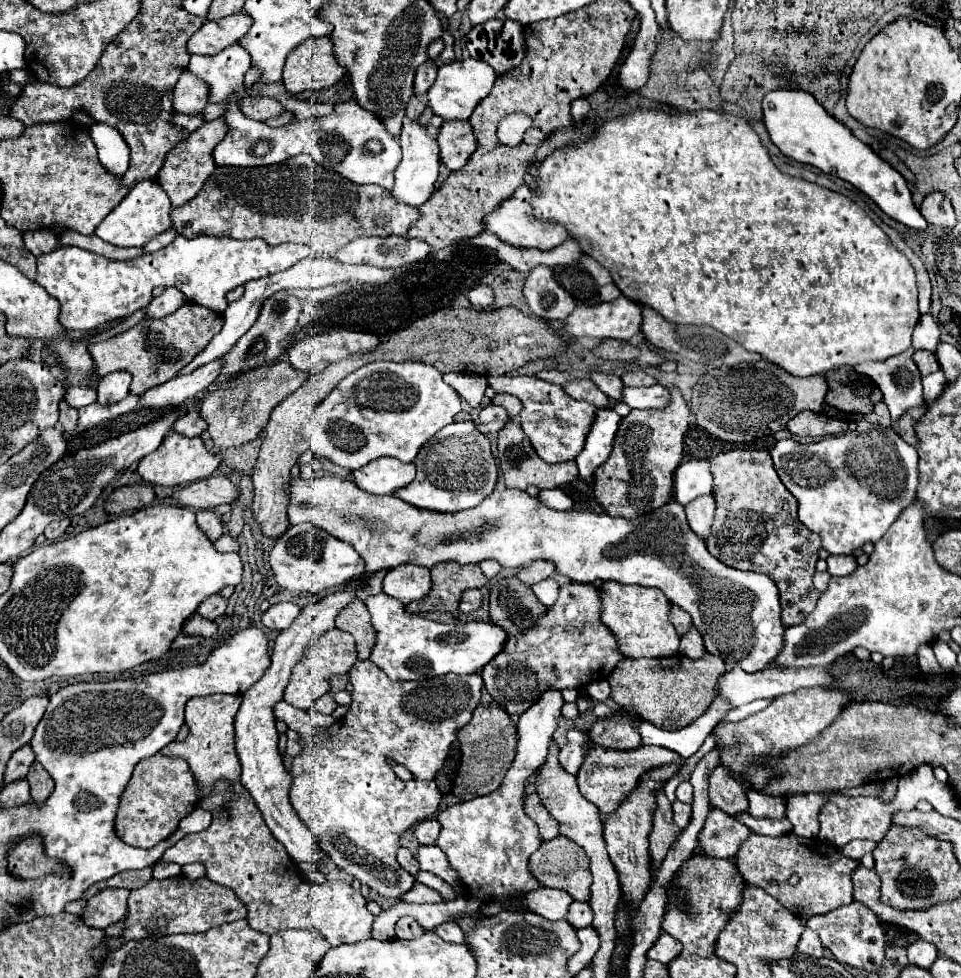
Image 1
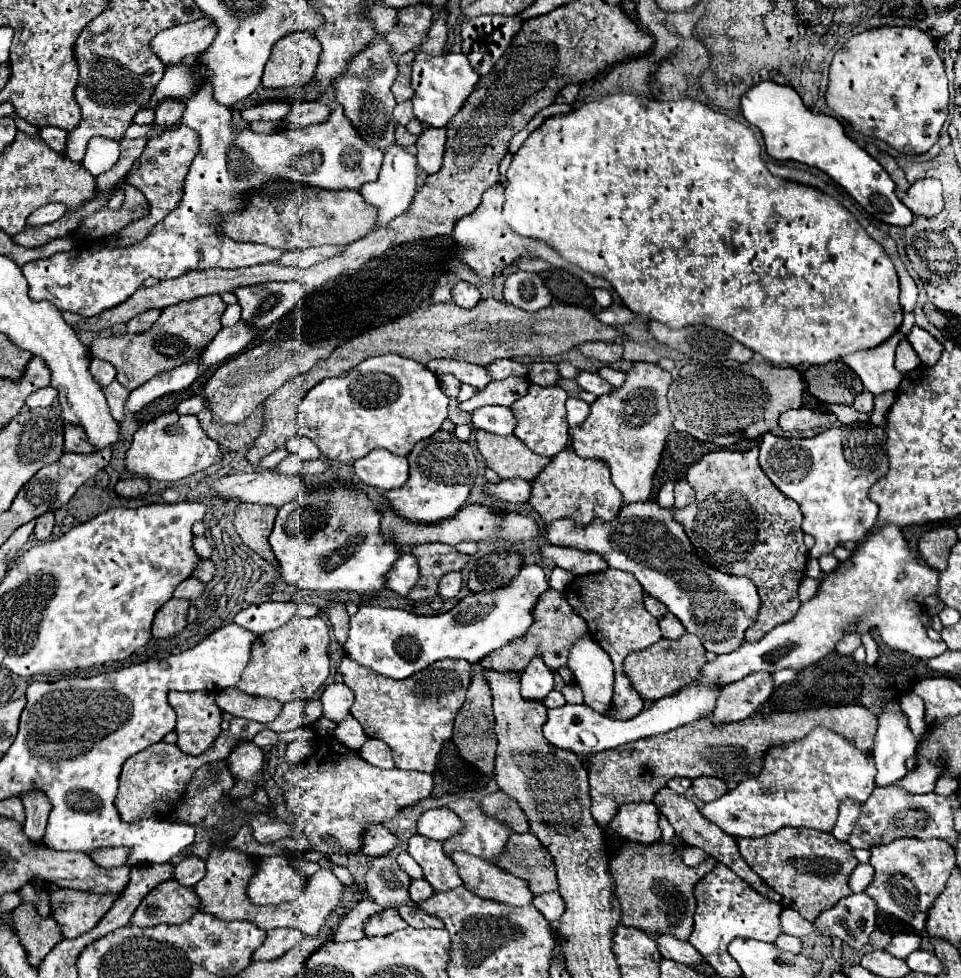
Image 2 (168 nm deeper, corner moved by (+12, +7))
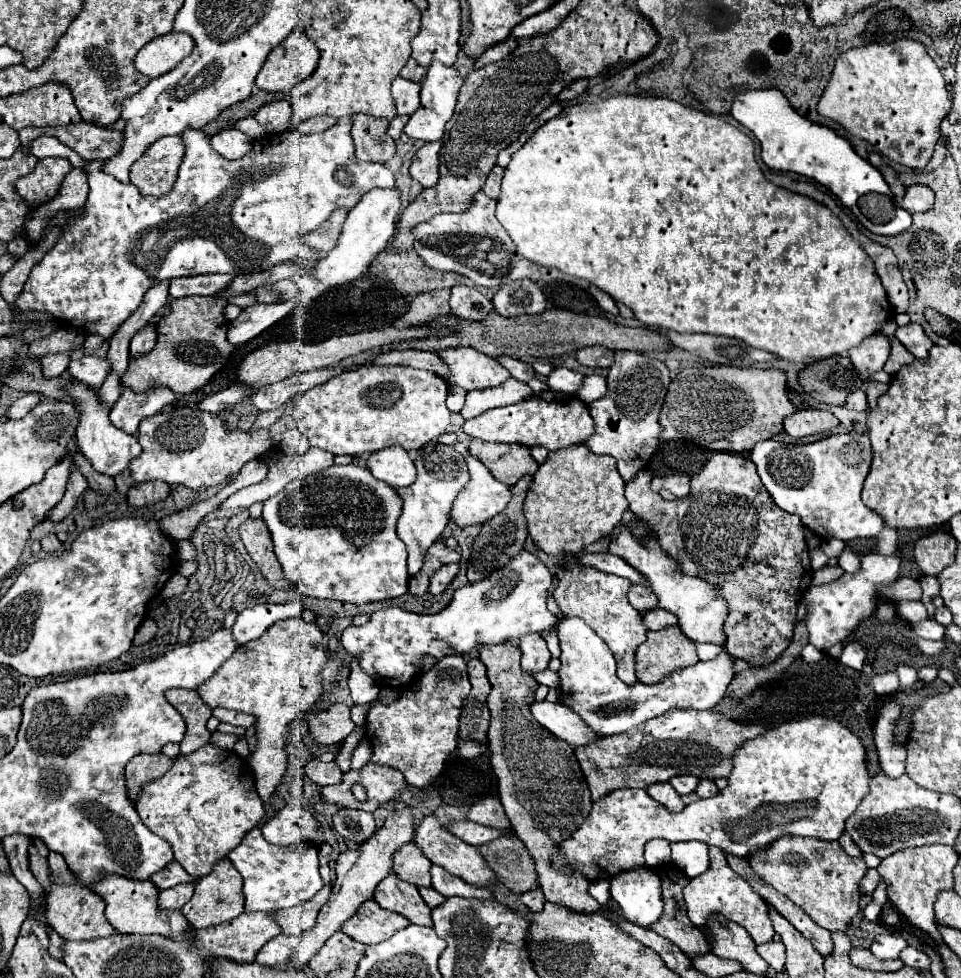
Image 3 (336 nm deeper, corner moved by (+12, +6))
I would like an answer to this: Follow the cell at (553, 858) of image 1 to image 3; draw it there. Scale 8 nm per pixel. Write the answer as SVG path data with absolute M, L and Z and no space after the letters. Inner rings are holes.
M506 833L492 843L482 845L480 853L488 867L496 873L498 881L510 891L528 893L538 887L536 861L514 833Z

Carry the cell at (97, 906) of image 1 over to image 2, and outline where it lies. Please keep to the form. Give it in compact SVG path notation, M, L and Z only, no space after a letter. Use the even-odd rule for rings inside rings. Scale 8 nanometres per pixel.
M56 890L50 894L50 914L58 922L64 938L78 938L92 930L112 908L114 896L98 896L74 890Z

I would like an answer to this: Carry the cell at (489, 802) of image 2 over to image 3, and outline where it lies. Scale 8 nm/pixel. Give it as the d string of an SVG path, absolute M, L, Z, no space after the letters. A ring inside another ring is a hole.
M486 797L486 799L478 801L476 805L472 805L468 811L468 819L474 823L480 823L480 825L486 825L486 827L500 829L504 833L512 831L510 819L506 817L498 797Z

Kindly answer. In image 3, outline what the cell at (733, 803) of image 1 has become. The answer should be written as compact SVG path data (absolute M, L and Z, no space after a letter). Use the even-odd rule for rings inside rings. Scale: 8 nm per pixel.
M700 779L698 787L696 787L696 795L698 795L698 797L714 797L716 793L718 793L718 787L716 787L714 781L710 781L710 779Z

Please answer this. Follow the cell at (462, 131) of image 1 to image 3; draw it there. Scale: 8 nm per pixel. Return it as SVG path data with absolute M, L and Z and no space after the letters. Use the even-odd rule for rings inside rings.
M434 141L434 143L426 143L424 147L420 147L412 159L410 165L410 175L422 183L422 187L432 187L438 181L438 151L440 151L442 143Z

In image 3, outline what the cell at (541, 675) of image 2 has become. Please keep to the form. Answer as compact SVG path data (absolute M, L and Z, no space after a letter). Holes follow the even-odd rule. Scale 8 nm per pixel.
M524 635L520 639L520 651L522 651L522 671L528 675L536 675L544 669L548 669L550 661L550 651L546 647L546 641L538 635Z

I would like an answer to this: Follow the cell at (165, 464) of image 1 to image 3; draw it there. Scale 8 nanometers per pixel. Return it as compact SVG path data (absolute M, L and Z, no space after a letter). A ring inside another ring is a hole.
M178 407L174 411L146 417L138 429L138 443L142 445L142 453L130 463L130 473L136 483L158 479L170 485L182 483L194 491L224 483L226 477L242 469L244 463L274 449L268 443L266 429L254 431L252 435L228 431L218 415L192 407Z

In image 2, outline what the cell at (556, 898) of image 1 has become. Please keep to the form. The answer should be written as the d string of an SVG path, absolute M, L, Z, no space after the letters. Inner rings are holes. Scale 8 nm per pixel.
M450 852L450 860L458 866L464 888L474 892L476 896L506 902L510 906L532 904L534 894L530 892L528 884L500 870L492 862L466 852Z

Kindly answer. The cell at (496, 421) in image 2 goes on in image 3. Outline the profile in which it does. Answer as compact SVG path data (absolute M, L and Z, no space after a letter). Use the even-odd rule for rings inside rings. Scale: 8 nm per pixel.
M544 391L522 403L496 407L474 419L468 419L464 423L464 433L470 437L484 439L484 441L520 443L526 447L544 445L546 449L556 451L562 447L572 447L572 445L584 443L594 433L594 425L592 425L592 417L588 413L586 403L582 403L576 395Z

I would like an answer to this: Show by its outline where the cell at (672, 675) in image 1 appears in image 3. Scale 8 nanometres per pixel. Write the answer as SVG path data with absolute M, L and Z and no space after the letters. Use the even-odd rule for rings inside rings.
M680 627L650 631L646 643L636 651L636 677L642 683L658 683L670 677L674 669L686 669L698 661L696 643Z

